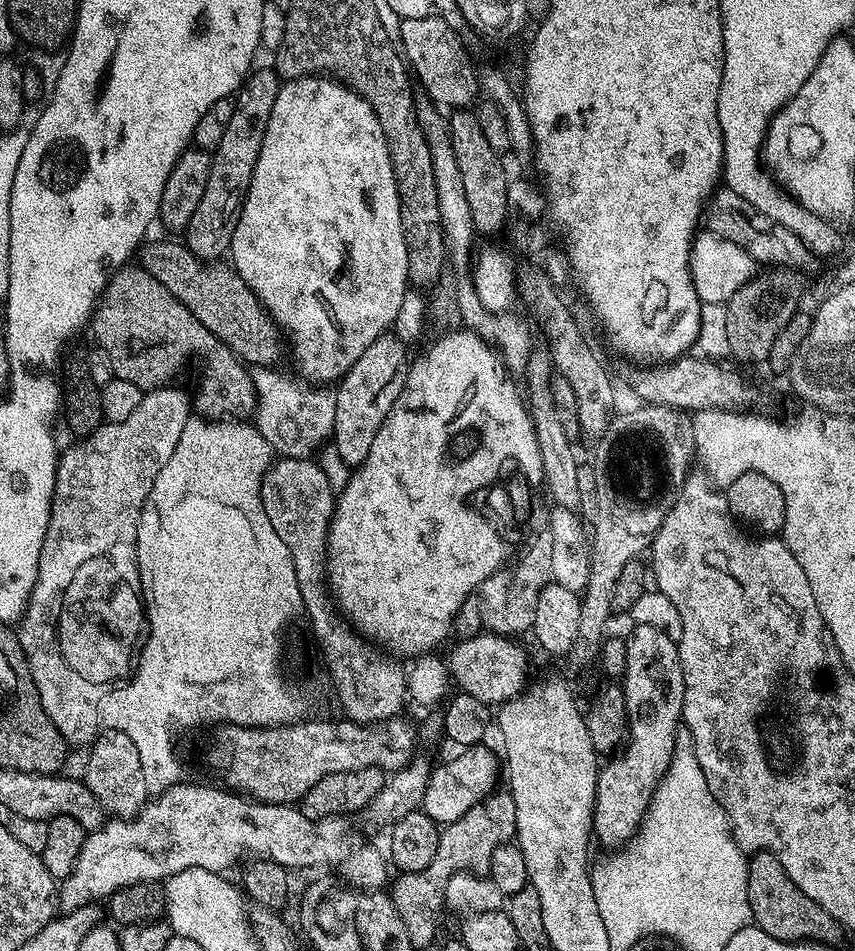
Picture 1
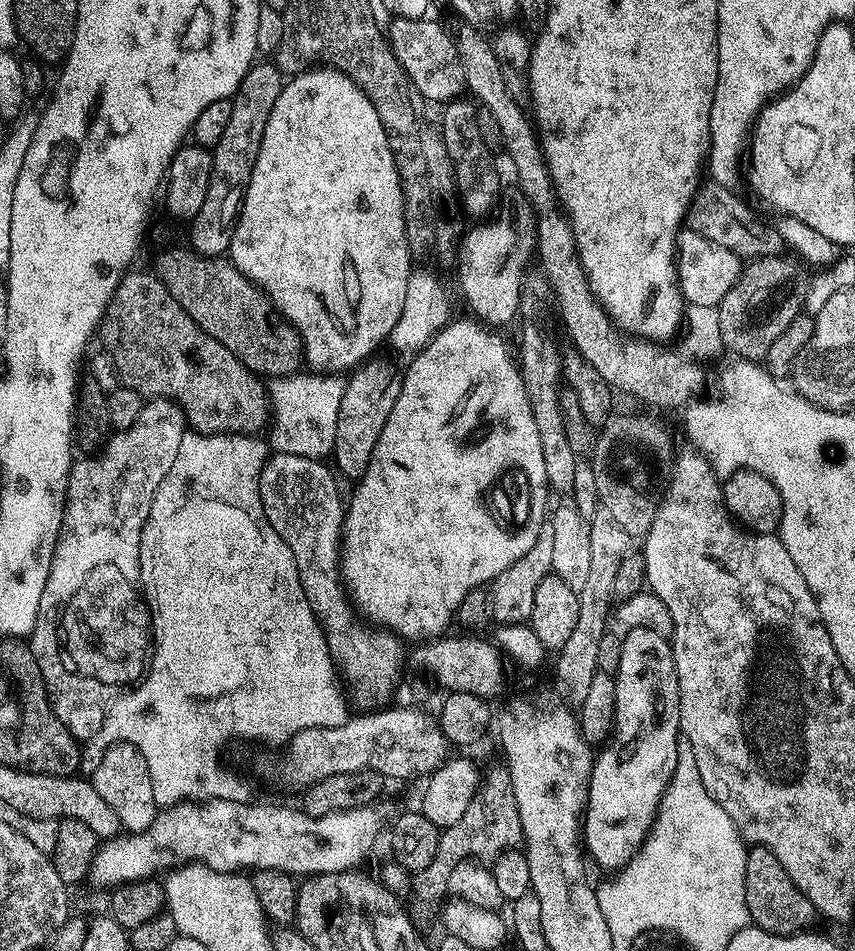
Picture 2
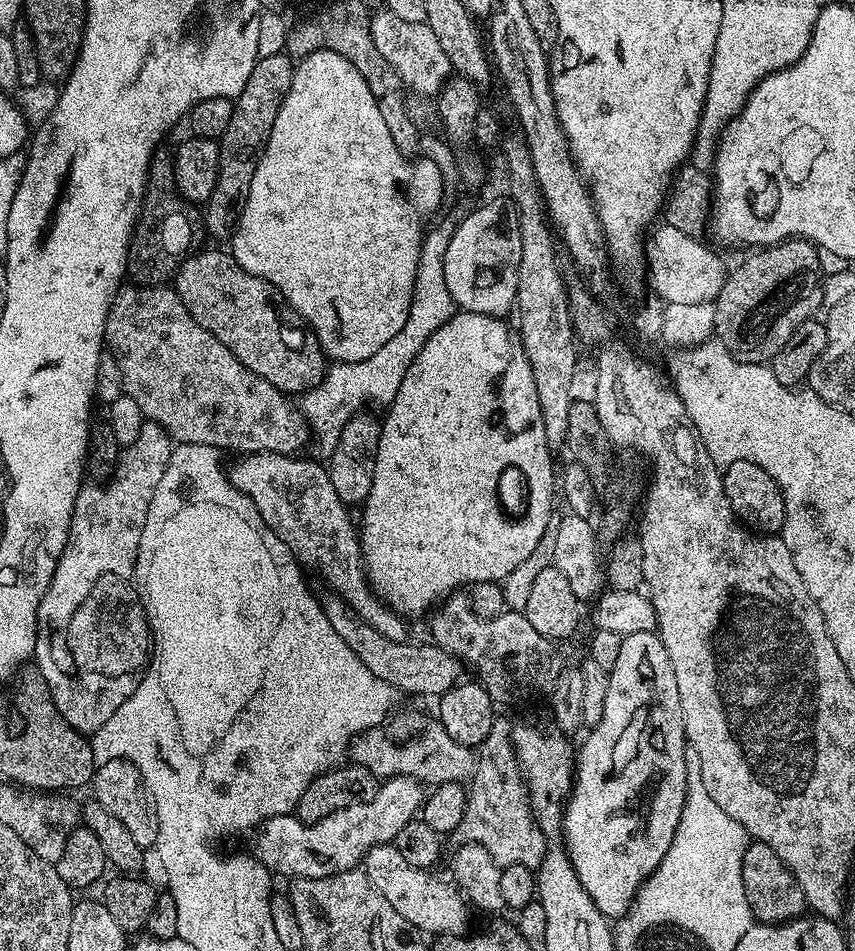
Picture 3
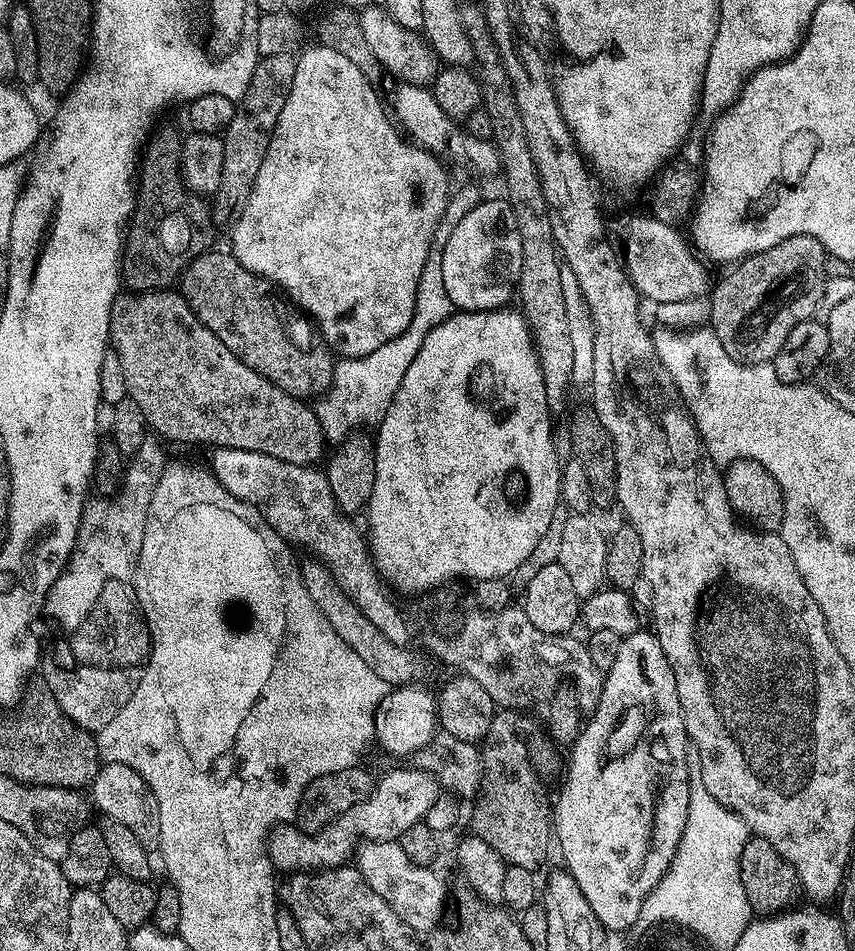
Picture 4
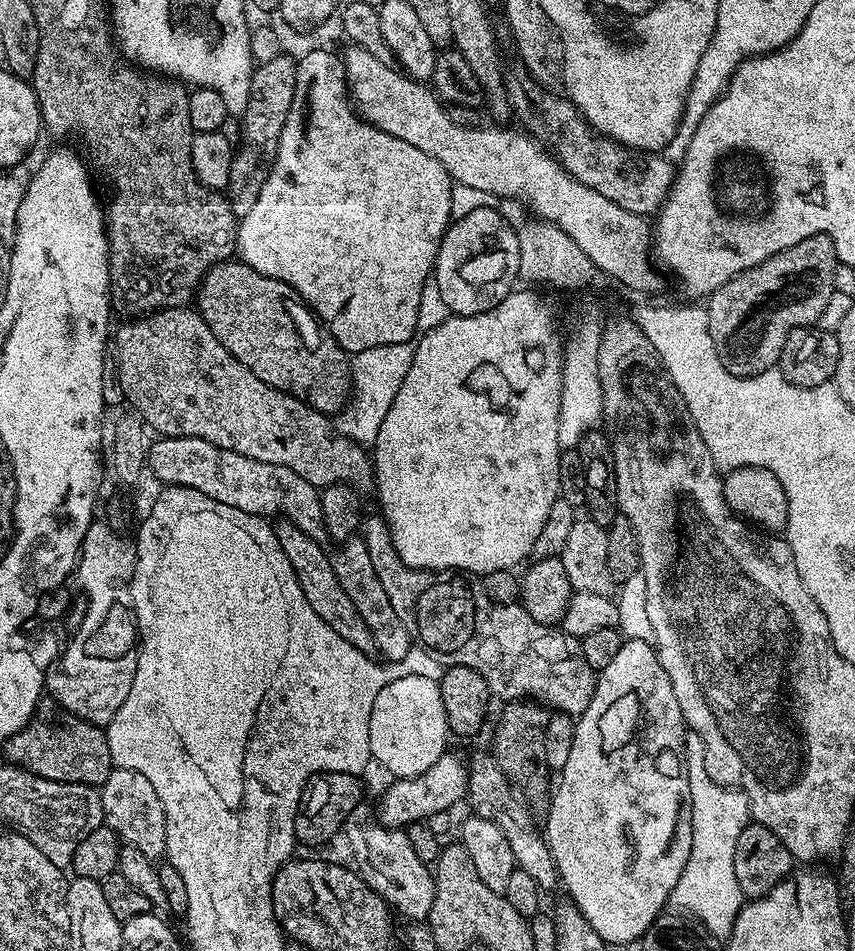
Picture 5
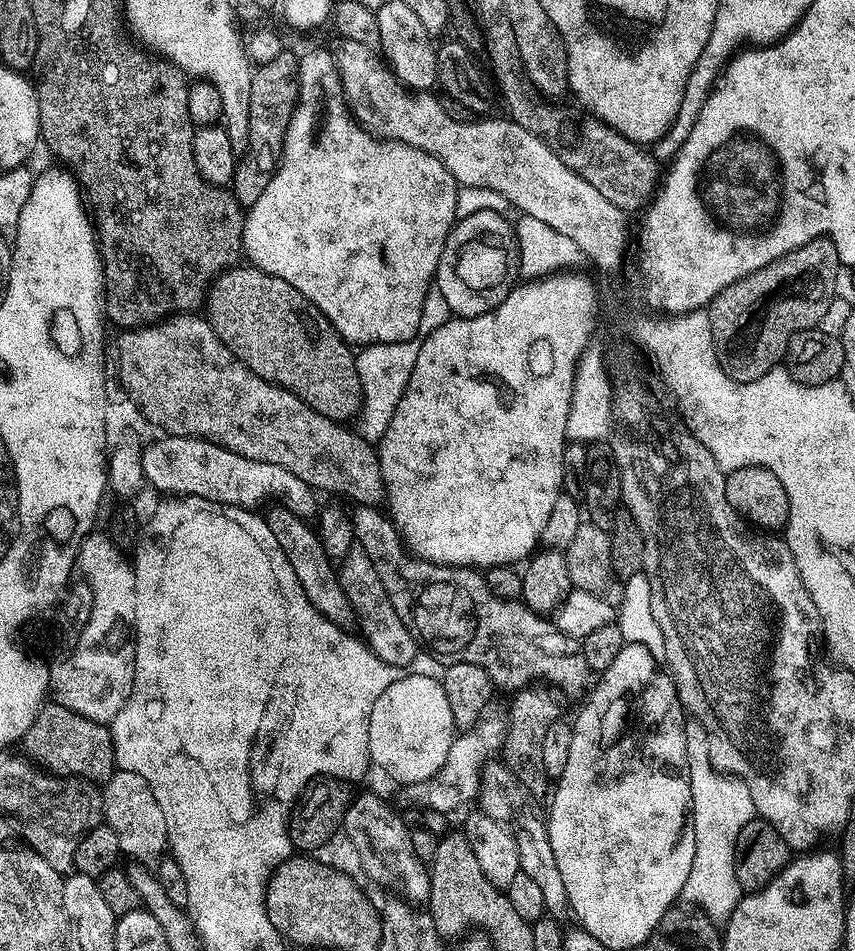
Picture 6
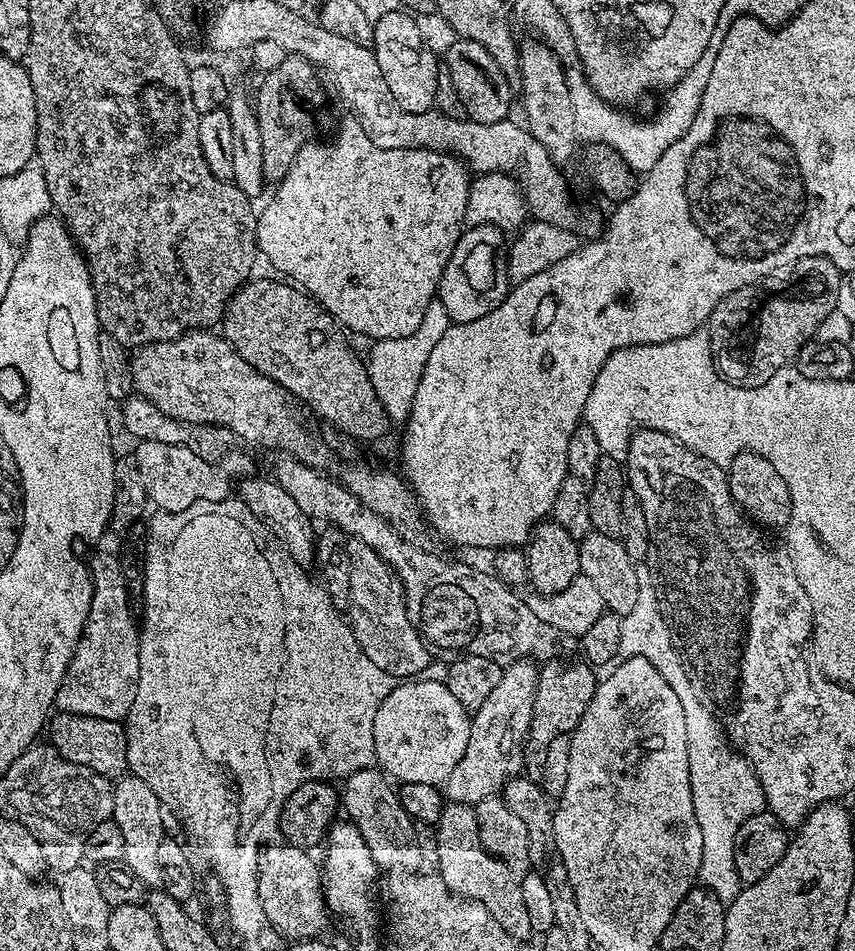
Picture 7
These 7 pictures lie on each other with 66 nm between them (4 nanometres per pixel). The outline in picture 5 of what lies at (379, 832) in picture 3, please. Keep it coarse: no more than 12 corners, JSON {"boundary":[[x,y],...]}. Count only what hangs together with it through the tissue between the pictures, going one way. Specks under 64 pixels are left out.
{"boundary":[[445,754],[421,776],[393,779],[379,823],[403,829],[452,810],[468,764]]}

